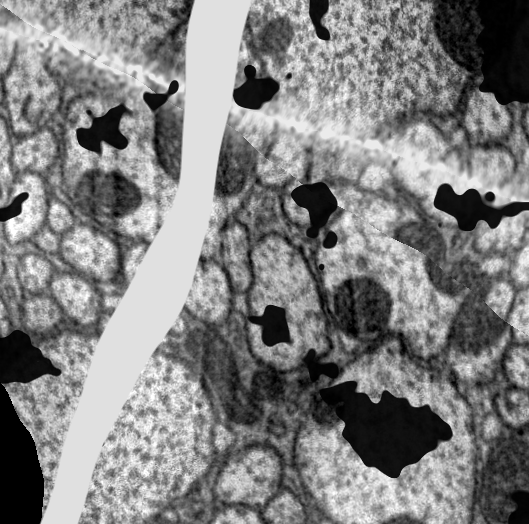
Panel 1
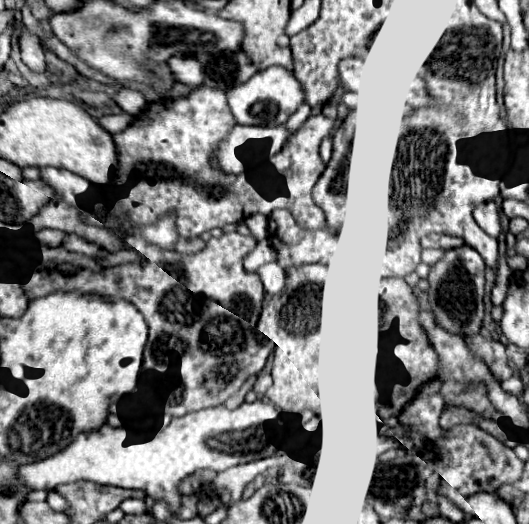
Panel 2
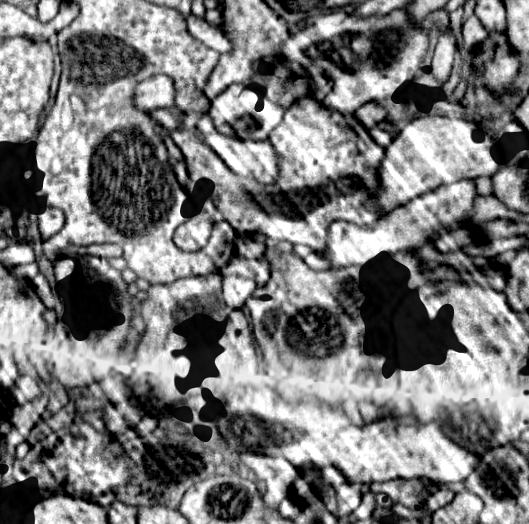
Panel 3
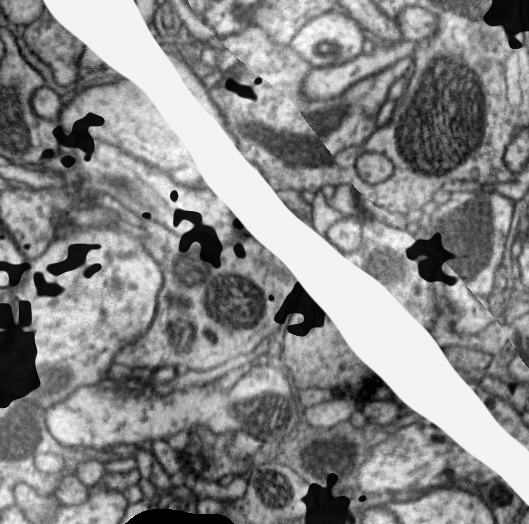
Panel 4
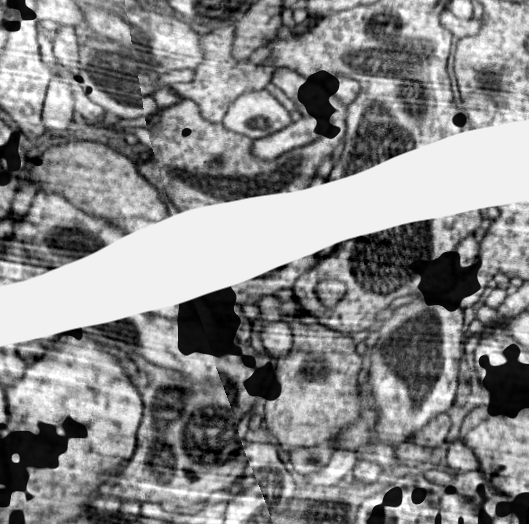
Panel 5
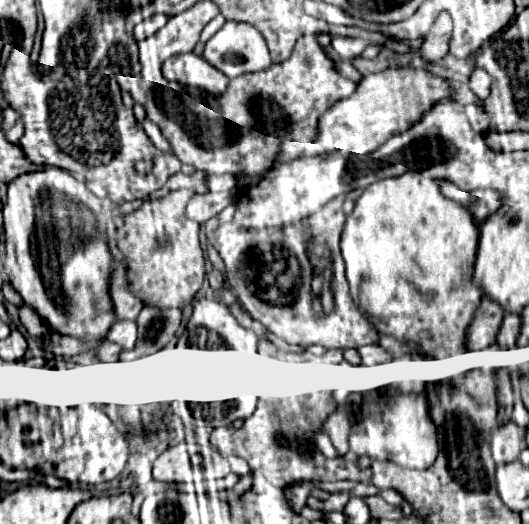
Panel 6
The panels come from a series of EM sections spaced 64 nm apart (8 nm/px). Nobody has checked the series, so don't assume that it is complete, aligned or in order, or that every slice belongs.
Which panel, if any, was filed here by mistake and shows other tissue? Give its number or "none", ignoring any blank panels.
1

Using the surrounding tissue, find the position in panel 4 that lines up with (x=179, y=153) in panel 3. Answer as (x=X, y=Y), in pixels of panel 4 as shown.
(x=395, y=84)

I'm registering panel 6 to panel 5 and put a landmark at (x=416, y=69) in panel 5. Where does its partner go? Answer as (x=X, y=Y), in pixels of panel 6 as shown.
(x=73, y=26)

